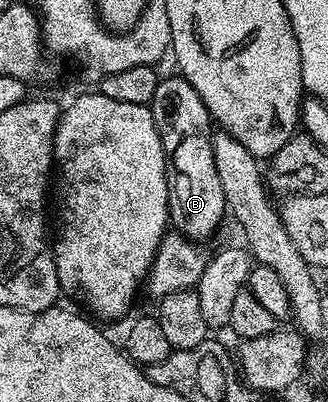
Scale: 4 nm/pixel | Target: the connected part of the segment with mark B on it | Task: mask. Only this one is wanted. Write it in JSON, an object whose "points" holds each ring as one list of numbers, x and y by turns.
{"points":[[159,77,149,105,159,136,163,140,182,138,168,150,169,221,187,240,202,240,198,238,212,233,228,214,224,188,220,188,220,176,216,176,216,160,212,160,212,119,192,84,184,77,173,77]]}

